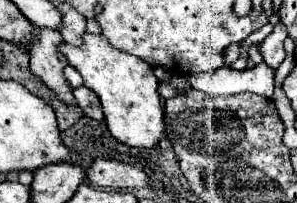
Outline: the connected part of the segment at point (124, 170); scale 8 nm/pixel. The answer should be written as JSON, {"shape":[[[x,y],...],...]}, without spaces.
{"shape":[[[94,159],[92,165],[88,167],[88,179],[92,185],[98,187],[146,187],[148,185],[148,177],[144,171],[122,163],[122,161],[114,161],[114,159]]]}

